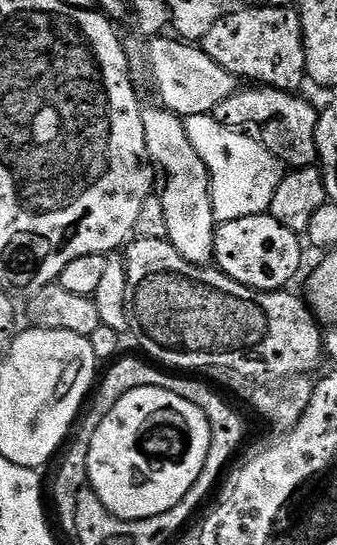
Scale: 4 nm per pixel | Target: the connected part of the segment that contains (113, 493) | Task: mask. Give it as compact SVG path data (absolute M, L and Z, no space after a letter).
M141 386L116 400L116 408L100 420L100 428L90 441L88 452L88 486L100 496L104 508L124 520L144 520L152 516L160 516L160 512L168 512L168 508L176 508L180 500L192 484L196 484L196 476L204 468L204 460L208 460L208 444L210 443L210 425L196 408L184 396L176 396L176 392L164 392L164 388Z

